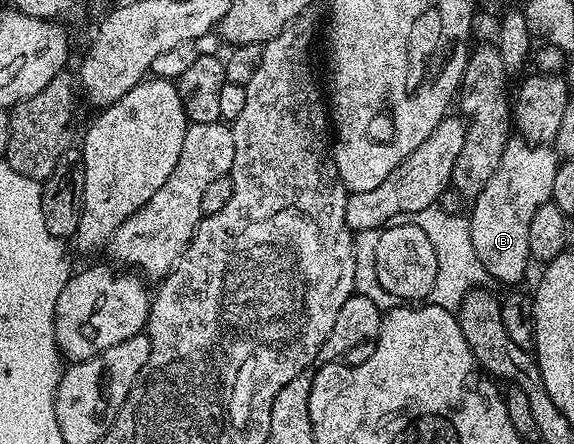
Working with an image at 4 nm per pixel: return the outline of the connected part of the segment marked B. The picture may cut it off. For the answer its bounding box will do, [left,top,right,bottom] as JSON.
[468,135,558,287]

